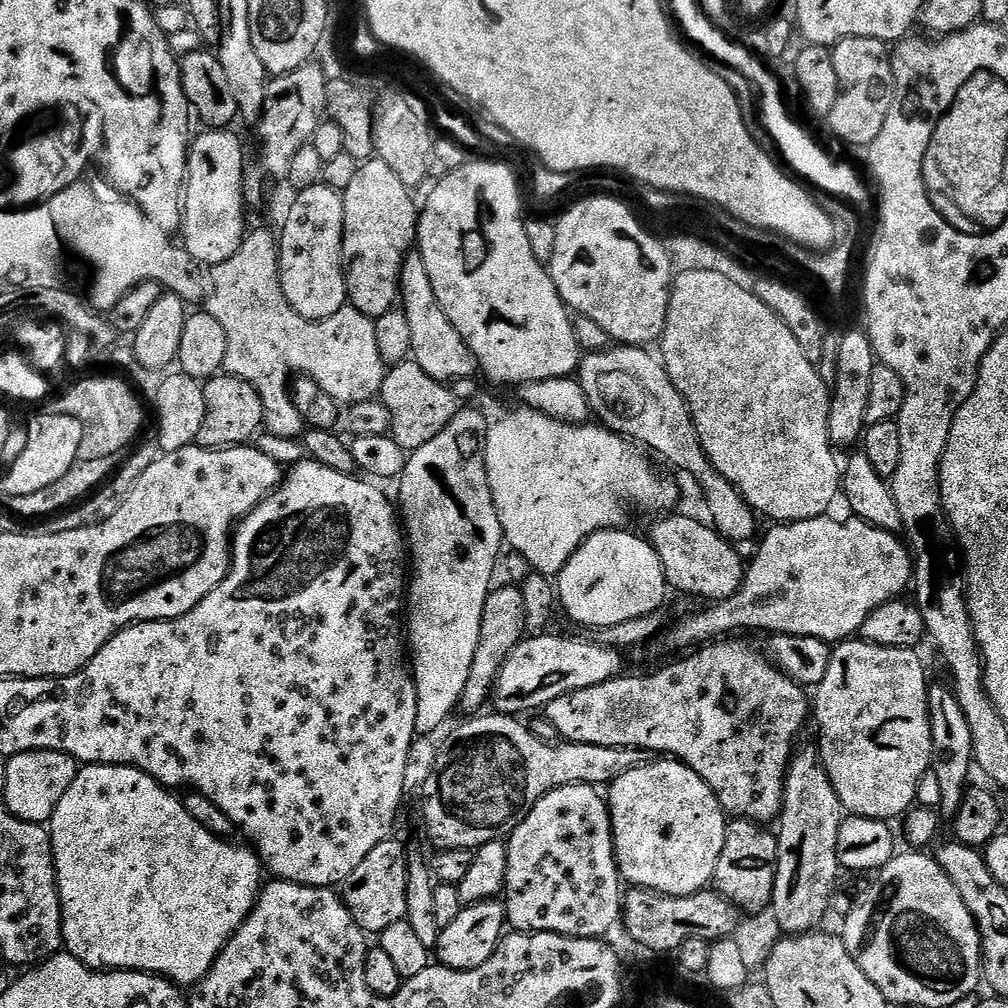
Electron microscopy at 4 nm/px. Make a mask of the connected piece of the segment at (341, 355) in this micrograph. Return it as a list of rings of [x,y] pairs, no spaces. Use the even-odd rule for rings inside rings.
[[[256,228],[252,232],[251,229],[245,235],[242,246],[234,254],[230,254],[226,262],[215,265],[211,272],[212,280],[210,276],[210,287],[206,292],[206,310],[211,316],[218,318],[218,322],[222,322],[222,330],[226,330],[223,371],[229,376],[245,380],[254,388],[258,398],[262,400],[263,427],[266,432],[268,428],[270,435],[277,436],[280,440],[301,439],[302,421],[289,396],[290,377],[293,374],[312,379],[340,406],[361,404],[379,397],[380,387],[384,385],[386,365],[382,354],[378,354],[375,319],[351,306],[338,310],[338,314],[332,314],[325,320],[302,318],[282,294],[278,236],[275,231],[267,232],[264,228]]]

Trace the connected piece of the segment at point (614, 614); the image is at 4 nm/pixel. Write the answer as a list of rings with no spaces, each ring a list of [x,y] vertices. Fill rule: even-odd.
[[[623,527],[603,528],[600,532],[590,534],[578,546],[578,550],[566,562],[566,566],[558,577],[558,604],[576,624],[584,628],[609,628],[622,626],[622,622],[630,622],[630,618],[642,618],[642,614],[659,611],[664,599],[670,593],[668,579],[662,570],[662,558],[654,550],[651,539],[635,536],[632,532],[623,532]]]

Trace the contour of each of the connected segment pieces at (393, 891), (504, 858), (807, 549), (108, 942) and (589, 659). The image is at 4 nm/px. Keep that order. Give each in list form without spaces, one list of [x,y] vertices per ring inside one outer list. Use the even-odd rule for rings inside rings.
[[[396,838],[383,840],[366,858],[362,858],[358,870],[342,885],[342,899],[354,922],[366,934],[379,934],[394,922],[405,919],[406,884],[408,882],[408,848],[400,845]]]
[[[567,784],[561,788],[555,788],[536,803],[534,810],[530,810],[530,814],[526,814],[523,822],[512,831],[511,836],[507,837],[506,843],[504,840],[495,840],[486,846],[475,849],[474,853],[473,861],[470,862],[470,871],[458,885],[461,901],[465,905],[470,905],[479,904],[482,900],[494,900],[501,895],[499,892],[504,888],[505,897],[503,896],[503,899],[506,901],[506,920],[517,932],[549,932],[559,936],[575,936],[577,940],[599,940],[607,937],[607,932],[615,924],[617,927],[621,923],[622,881],[620,872],[616,869],[616,847],[612,841],[612,815],[608,809],[608,801],[602,795],[599,787],[591,784]]]
[[[826,515],[819,516],[813,520],[794,520],[791,522],[780,522],[764,536],[764,541],[760,544],[760,549],[756,552],[752,564],[747,565],[744,581],[742,586],[734,593],[729,600],[721,600],[715,606],[708,606],[705,612],[700,612],[697,616],[688,616],[685,620],[680,620],[676,624],[676,629],[672,633],[667,633],[668,640],[676,648],[688,648],[684,650],[692,650],[697,646],[707,645],[709,642],[719,641],[721,638],[727,637],[729,634],[740,634],[743,628],[753,628],[756,632],[776,632],[780,636],[809,636],[810,638],[818,638],[819,640],[827,640],[829,642],[843,642],[849,638],[855,637],[860,631],[860,627],[866,622],[866,618],[870,618],[870,614],[874,610],[878,610],[878,606],[882,606],[887,600],[899,597],[900,592],[909,587],[912,582],[912,558],[906,547],[905,541],[897,534],[887,532],[884,529],[876,528],[867,524],[865,521],[855,519],[848,522],[832,522]]]
[[[131,764],[83,765],[77,771],[74,782],[70,782],[70,790],[62,794],[62,802],[58,802],[54,810],[50,821],[50,835],[56,867],[56,889],[60,895],[64,948],[89,968],[151,972],[152,975],[162,976],[177,986],[195,986],[208,975],[208,971],[219,958],[220,951],[228,945],[230,938],[252,913],[252,907],[260,895],[262,865],[259,855],[243,843],[231,844],[231,839],[215,836],[210,830],[206,830],[206,826],[198,818],[194,818],[190,810],[186,810],[183,799],[175,791],[165,788],[153,776],[133,768]]]
[[[532,634],[521,640],[500,668],[492,704],[501,715],[518,716],[520,712],[532,712],[535,708],[547,709],[548,704],[554,702],[554,698],[562,698],[562,694],[586,690],[621,675],[624,660],[617,649],[605,648],[599,642],[591,644],[576,636],[548,635]]]

